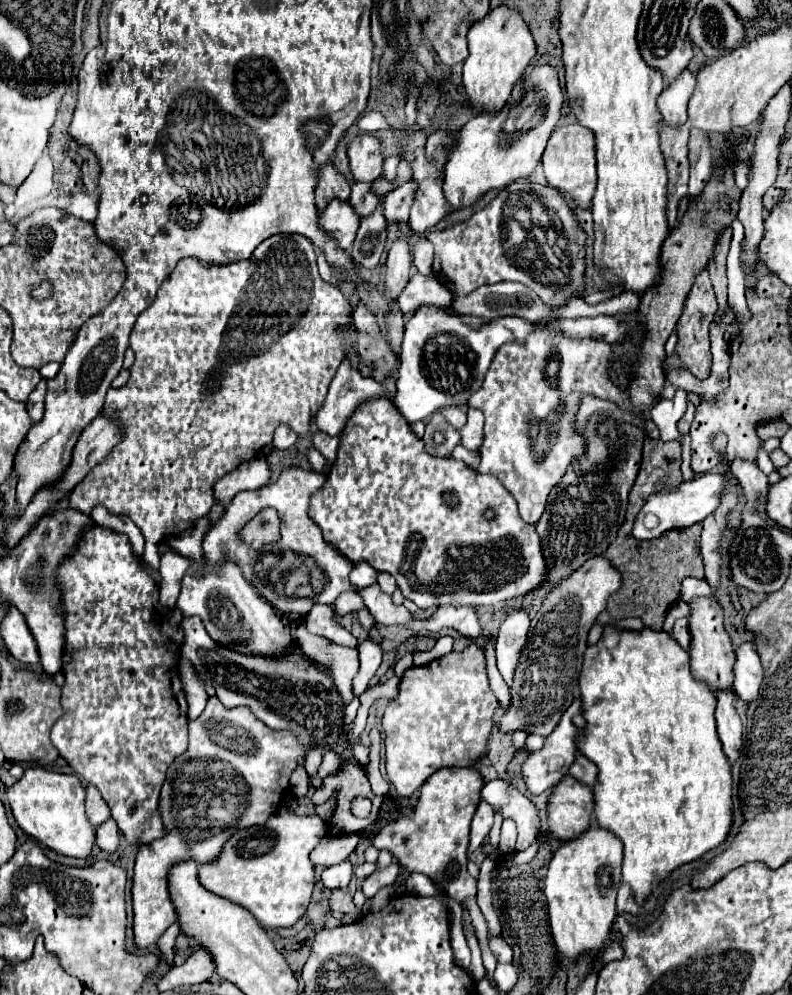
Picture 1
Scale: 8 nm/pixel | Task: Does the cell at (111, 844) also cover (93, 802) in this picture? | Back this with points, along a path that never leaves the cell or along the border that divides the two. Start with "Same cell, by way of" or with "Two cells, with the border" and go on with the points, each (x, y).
Two cells, with the border (96, 829), (101, 824), (103, 824), (103, 822), (106, 822), (107, 820), (109, 820), (109, 818), (111, 818)

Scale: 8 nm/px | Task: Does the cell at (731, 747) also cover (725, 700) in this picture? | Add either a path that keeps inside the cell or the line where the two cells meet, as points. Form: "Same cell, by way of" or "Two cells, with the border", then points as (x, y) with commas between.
Same cell, by way of (726, 732)

